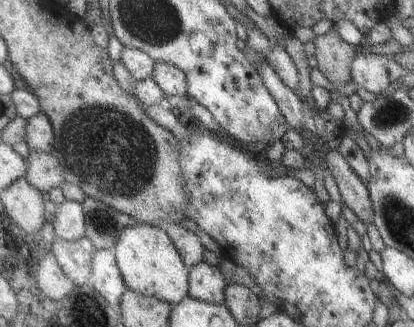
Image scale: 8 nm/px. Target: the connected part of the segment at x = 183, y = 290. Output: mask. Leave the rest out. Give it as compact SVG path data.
M144 223L137 224L120 233L113 250L120 276L128 290L172 304L187 297L189 268L182 262L166 231Z

